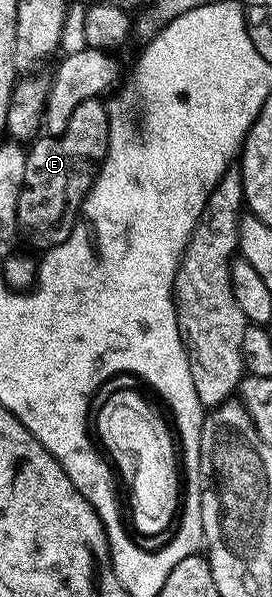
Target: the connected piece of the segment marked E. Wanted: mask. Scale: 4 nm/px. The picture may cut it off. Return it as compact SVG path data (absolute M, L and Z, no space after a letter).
M102 98L81 101L73 109L65 133L36 138L26 148L25 181L21 185L21 201L17 201L17 231L29 246L36 247L36 252L53 249L69 237L83 198L107 156L111 117L108 104L103 102Z

